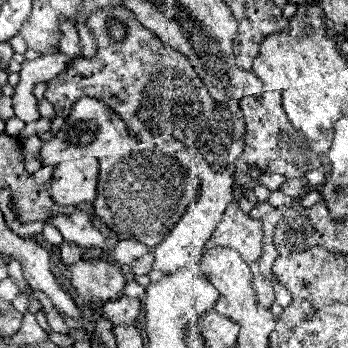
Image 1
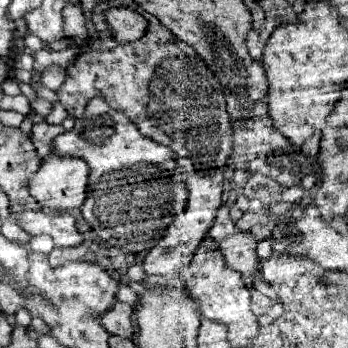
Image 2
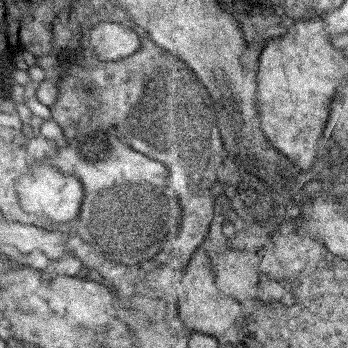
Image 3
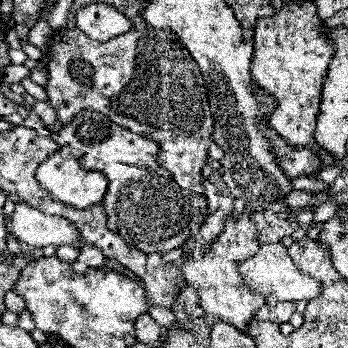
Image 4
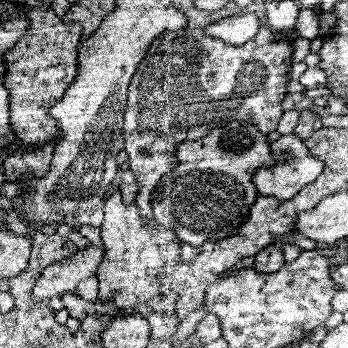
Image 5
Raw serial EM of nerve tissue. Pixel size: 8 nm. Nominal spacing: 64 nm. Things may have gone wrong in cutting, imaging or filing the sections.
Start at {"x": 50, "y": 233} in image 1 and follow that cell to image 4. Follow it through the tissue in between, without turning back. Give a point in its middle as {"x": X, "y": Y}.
{"x": 67, "y": 253}

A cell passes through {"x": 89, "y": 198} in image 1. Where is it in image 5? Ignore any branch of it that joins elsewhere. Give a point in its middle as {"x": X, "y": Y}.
{"x": 293, "y": 167}

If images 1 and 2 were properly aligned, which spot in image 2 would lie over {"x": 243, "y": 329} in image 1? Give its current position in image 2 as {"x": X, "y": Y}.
{"x": 231, "y": 335}

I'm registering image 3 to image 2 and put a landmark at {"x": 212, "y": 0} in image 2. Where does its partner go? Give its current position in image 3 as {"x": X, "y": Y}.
{"x": 204, "y": 15}

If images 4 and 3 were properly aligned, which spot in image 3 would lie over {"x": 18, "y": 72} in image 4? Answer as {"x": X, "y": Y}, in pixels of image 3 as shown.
{"x": 24, "y": 92}

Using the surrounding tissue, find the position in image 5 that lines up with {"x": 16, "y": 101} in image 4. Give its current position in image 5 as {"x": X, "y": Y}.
{"x": 317, "y": 106}

